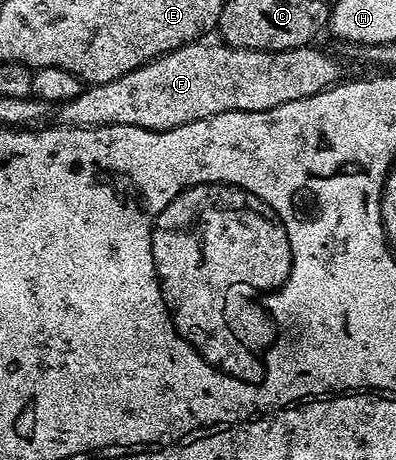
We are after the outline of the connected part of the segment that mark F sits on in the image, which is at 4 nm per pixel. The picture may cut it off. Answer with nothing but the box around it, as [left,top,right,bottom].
[57,43,345,129]

